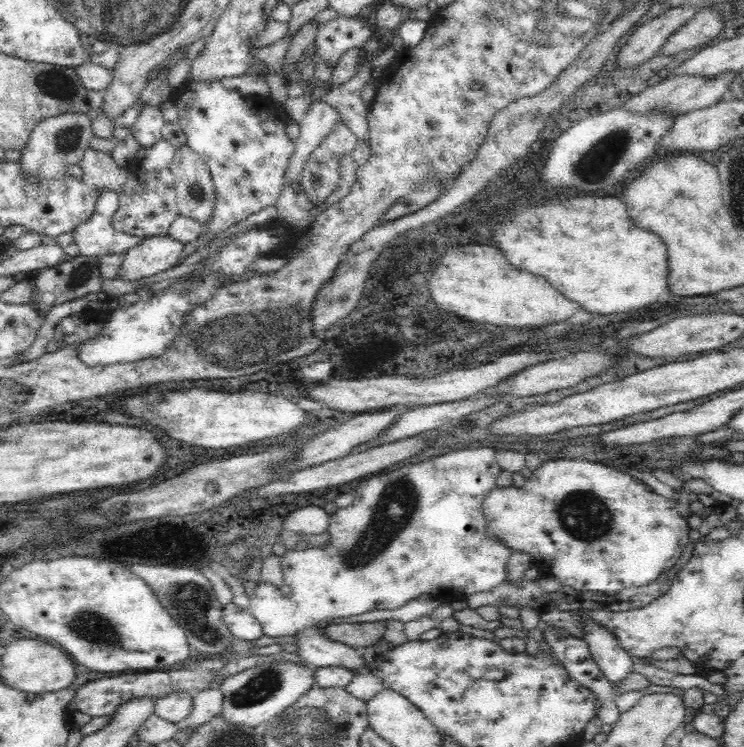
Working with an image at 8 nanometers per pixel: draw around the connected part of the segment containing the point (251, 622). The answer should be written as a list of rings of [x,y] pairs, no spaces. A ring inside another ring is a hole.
[[[233,602],[223,606],[222,619],[236,638],[256,640],[264,635],[262,625],[252,616],[249,609]]]

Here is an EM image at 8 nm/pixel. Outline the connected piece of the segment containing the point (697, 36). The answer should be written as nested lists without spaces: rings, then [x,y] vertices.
[[[716,7],[700,9],[686,24],[682,24],[674,34],[668,36],[660,46],[657,55],[674,56],[682,50],[706,44],[722,30],[722,26],[724,20],[722,14],[716,11]]]

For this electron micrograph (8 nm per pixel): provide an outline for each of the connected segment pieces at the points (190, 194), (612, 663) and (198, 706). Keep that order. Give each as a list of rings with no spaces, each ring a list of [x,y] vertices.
[[[186,144],[177,147],[169,169],[175,178],[179,214],[192,217],[202,225],[210,221],[216,194],[206,161]]]
[[[583,620],[583,630],[583,639],[602,675],[614,688],[620,688],[620,684],[624,684],[626,678],[634,674],[634,664],[628,651],[622,649],[616,637],[598,623]]]
[[[210,688],[204,691],[196,691],[193,694],[192,711],[184,720],[176,723],[180,731],[191,729],[192,731],[204,726],[208,720],[216,717],[222,711],[223,695],[219,688]]]

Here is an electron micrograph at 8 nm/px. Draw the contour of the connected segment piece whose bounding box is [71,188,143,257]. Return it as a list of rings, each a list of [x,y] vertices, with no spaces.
[[[111,188],[102,192],[92,216],[71,231],[80,254],[100,257],[121,254],[142,242],[142,237],[125,234],[112,227],[112,218],[120,206],[119,200],[119,195]]]

